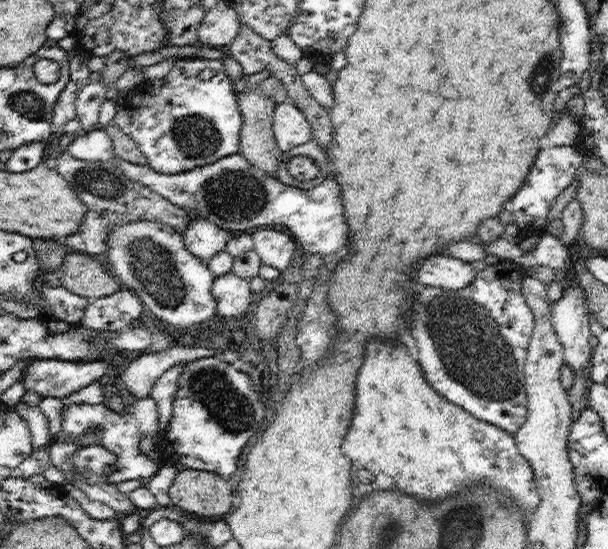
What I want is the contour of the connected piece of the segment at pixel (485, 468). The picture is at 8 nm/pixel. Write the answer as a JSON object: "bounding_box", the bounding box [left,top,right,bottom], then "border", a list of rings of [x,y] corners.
{"bounding_box":[341,339,541,526],"border":[[[372,339],[372,341],[368,341],[368,345],[366,345],[366,361],[364,361],[364,365],[362,365],[362,369],[360,369],[360,381],[356,381],[356,409],[354,409],[354,419],[352,419],[352,427],[350,427],[350,431],[348,431],[348,435],[344,437],[341,446],[341,451],[344,451],[344,455],[348,455],[350,459],[352,459],[352,485],[356,487],[356,491],[362,491],[362,493],[372,493],[372,491],[384,491],[384,489],[398,489],[398,491],[404,491],[404,493],[412,493],[412,495],[416,495],[418,497],[418,501],[442,501],[444,497],[450,497],[452,493],[456,493],[456,491],[462,491],[466,485],[472,485],[472,483],[476,483],[476,485],[492,485],[492,487],[501,487],[501,489],[505,489],[505,493],[509,495],[506,498],[506,505],[510,507],[510,503],[514,501],[514,503],[517,503],[519,505],[519,509],[522,510],[522,514],[524,514],[524,517],[526,518],[526,526],[527,526],[527,520],[530,518],[534,512],[536,512],[536,508],[538,507],[538,504],[540,503],[541,497],[537,490],[537,485],[534,479],[534,472],[532,469],[532,466],[530,465],[530,462],[518,451],[518,446],[516,445],[515,439],[513,434],[510,434],[507,431],[504,431],[501,427],[498,427],[496,425],[492,425],[491,423],[486,423],[485,421],[482,421],[481,419],[476,419],[471,413],[468,413],[463,407],[460,407],[459,405],[456,405],[455,403],[452,403],[451,401],[448,401],[443,395],[440,395],[427,381],[426,378],[424,378],[424,371],[422,368],[420,368],[420,364],[418,361],[415,361],[410,354],[408,354],[408,349],[402,345],[402,343],[388,343],[388,341],[378,341],[378,339]]]}

